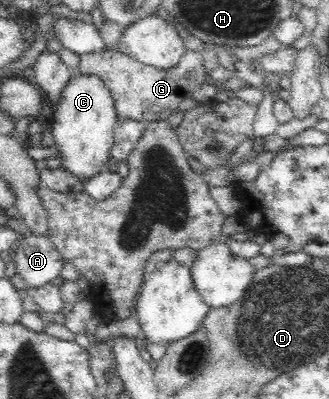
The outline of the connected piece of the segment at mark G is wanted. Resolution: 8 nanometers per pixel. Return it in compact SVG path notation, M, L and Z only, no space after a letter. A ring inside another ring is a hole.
M113 49L101 54L87 53L81 56L80 72L98 75L110 89L114 97L118 121L136 119L145 121L166 120L171 113L178 111L184 100L193 100L195 92L206 82L209 70L195 50L186 49L177 65L169 69L145 65L134 58Z

